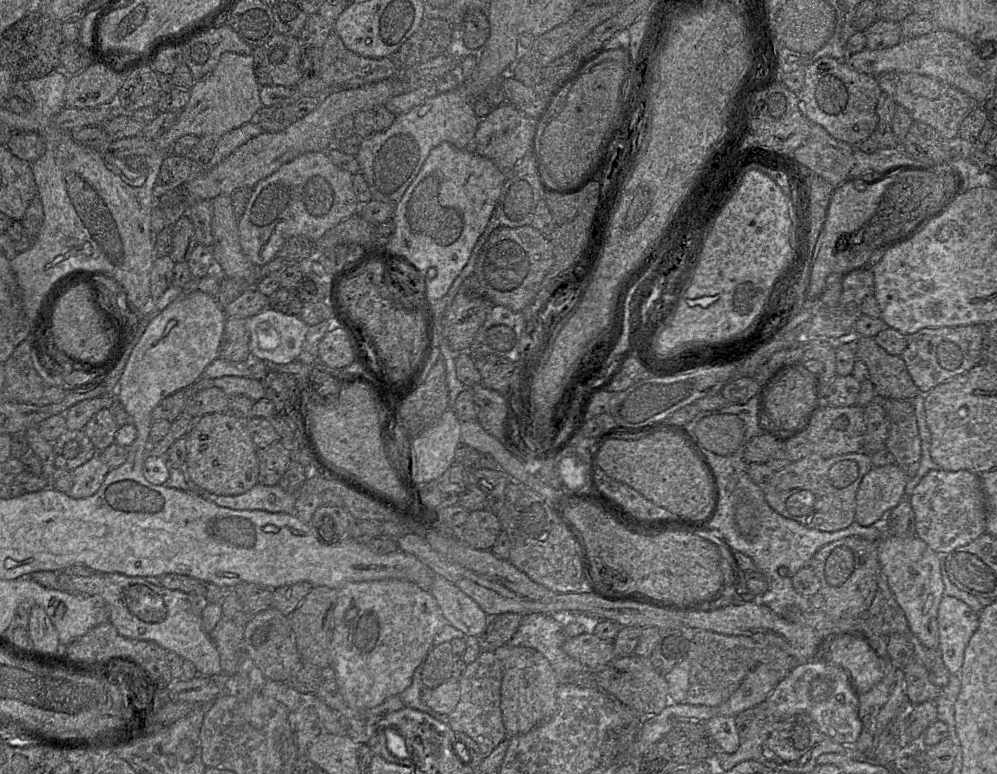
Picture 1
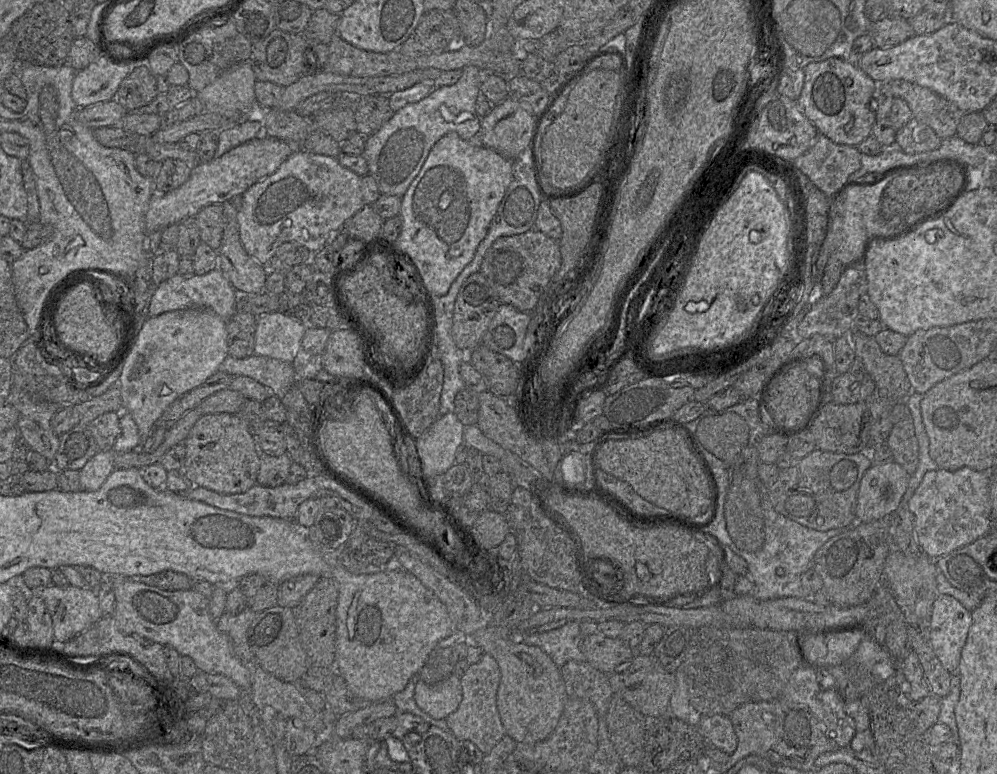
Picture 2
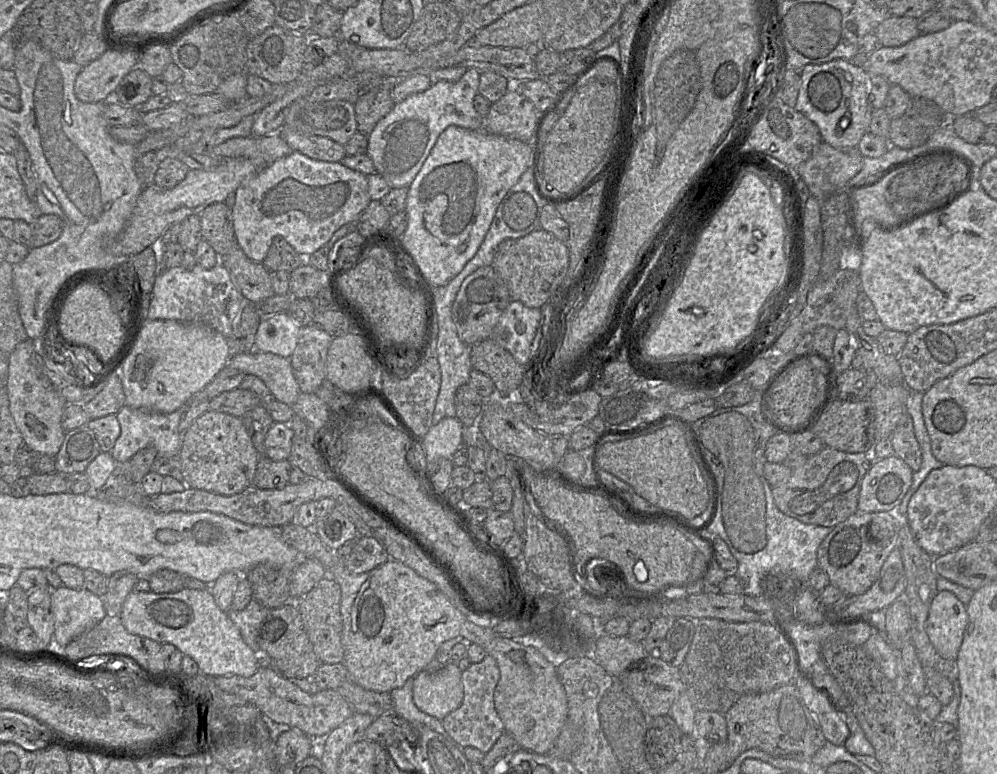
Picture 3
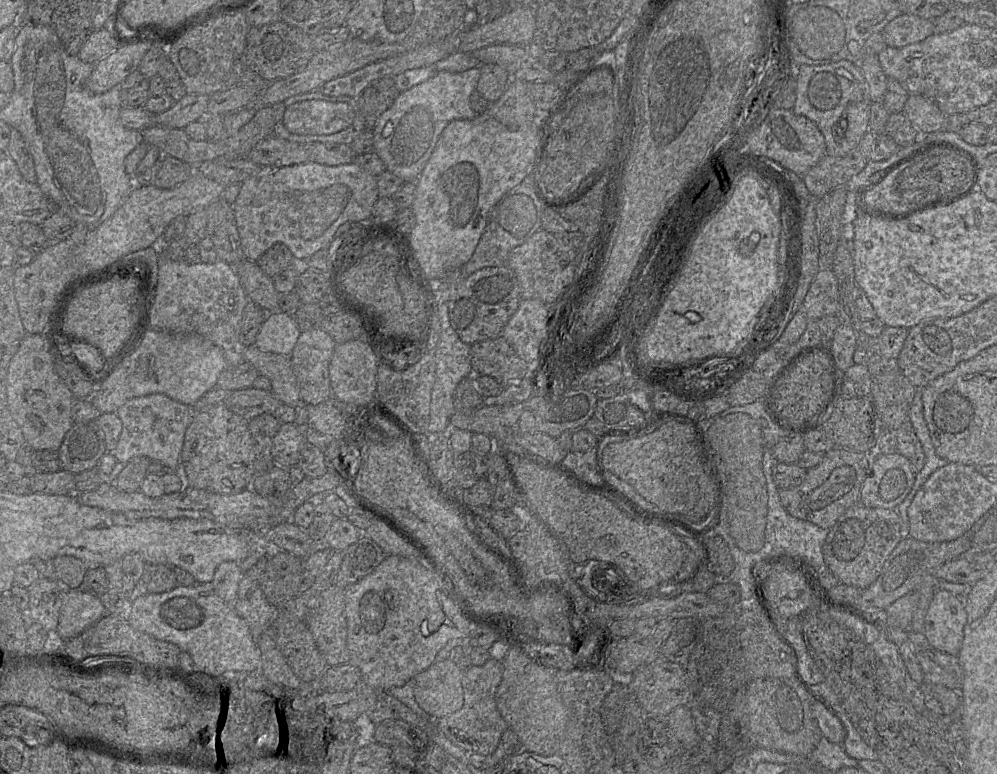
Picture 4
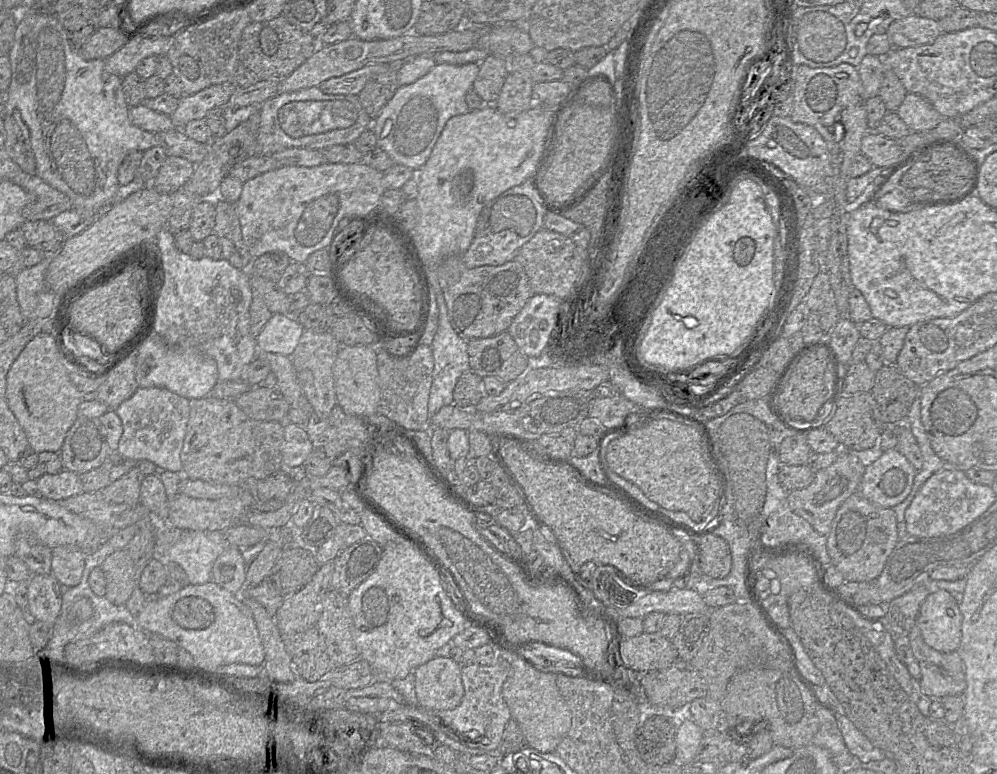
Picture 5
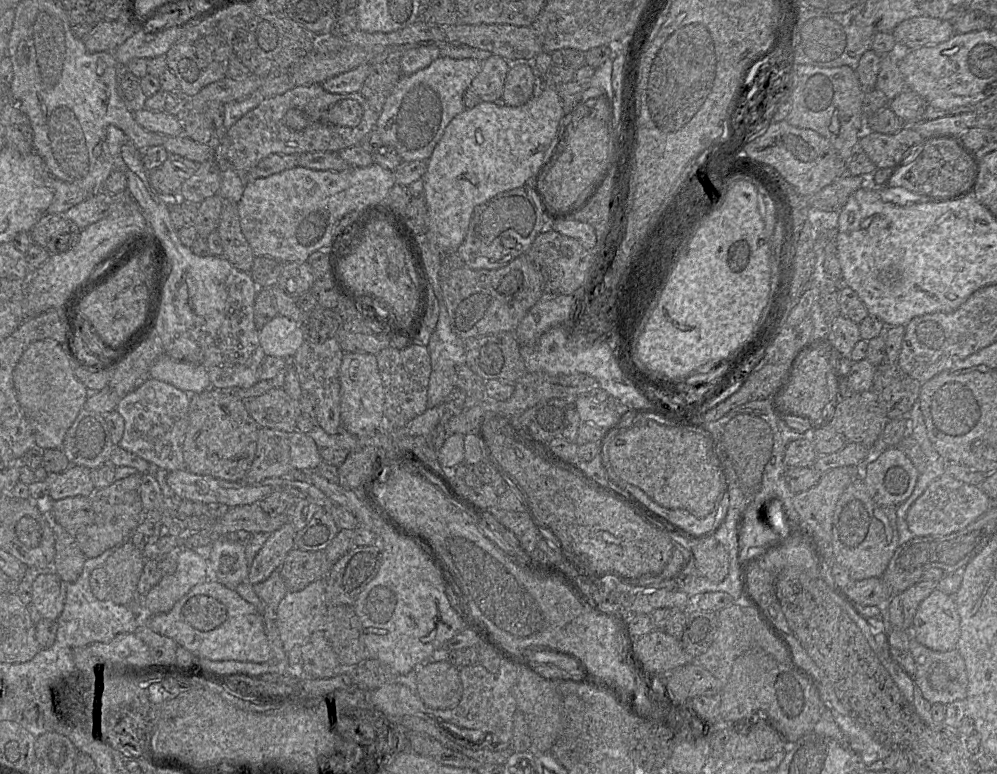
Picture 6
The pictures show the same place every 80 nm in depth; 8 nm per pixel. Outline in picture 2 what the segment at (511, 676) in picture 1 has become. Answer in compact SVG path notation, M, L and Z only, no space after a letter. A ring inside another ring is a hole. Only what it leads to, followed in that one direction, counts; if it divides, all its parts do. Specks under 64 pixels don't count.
M494 625L482 627L469 637L499 664L501 681L497 707L505 734L517 743L534 744L548 738L555 730L568 699L560 668L541 648L513 641L512 636L504 636Z

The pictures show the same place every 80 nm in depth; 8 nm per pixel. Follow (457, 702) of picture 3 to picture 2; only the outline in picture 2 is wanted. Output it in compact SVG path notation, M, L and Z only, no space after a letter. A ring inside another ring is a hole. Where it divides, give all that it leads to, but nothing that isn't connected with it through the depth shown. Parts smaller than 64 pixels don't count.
M452 673L447 679L429 684L420 679L415 686L417 705L434 719L446 719L457 710L463 690L461 678Z

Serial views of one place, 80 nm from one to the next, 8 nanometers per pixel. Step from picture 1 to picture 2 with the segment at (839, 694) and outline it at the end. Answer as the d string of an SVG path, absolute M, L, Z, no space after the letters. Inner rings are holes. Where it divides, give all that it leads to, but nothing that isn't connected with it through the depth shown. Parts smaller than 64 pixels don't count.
M801 662L801 666L790 676L779 698L806 705L823 724L826 736L839 748L848 748L855 735L854 721L846 713L845 702L839 693L834 689L824 689L818 683L817 671L820 669L822 668L813 664Z

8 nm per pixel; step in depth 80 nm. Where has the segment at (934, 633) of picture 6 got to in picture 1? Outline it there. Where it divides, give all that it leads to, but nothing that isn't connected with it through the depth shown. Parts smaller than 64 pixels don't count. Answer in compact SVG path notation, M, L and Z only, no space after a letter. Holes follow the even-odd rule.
M944 595L937 613L938 650L950 674L959 674L964 651L979 625L979 615L961 600Z

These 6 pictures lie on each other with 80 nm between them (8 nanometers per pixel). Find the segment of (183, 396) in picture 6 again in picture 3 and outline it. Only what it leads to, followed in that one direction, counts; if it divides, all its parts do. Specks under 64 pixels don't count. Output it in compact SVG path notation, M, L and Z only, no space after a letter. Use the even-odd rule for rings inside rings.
M124 405L116 414L121 427L121 432L117 438L111 455L116 462L126 462L139 450L146 447L154 447L157 456L177 457L182 445L182 433L179 432L179 423L183 410L176 410L172 413L164 414L144 409L134 409Z

